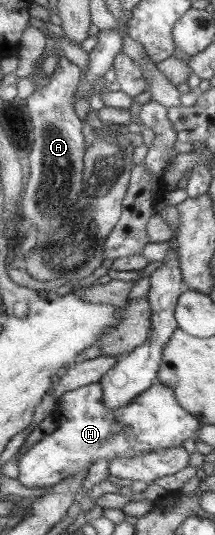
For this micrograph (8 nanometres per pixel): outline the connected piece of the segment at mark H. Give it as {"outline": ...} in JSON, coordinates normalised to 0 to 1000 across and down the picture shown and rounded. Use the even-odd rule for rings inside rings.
{"outline":[[[730,714],[647,735],[637,742],[619,742],[581,761],[553,761],[553,764],[488,761],[474,746],[474,723],[456,716],[367,723],[260,744],[260,757],[237,778],[256,778],[265,798],[228,813],[209,813],[200,821],[144,832],[88,854],[74,895],[126,914],[144,914],[153,908],[237,910],[330,886],[414,877],[414,871],[451,858],[488,856],[493,862],[507,862],[535,856],[656,852],[740,843],[749,837],[842,834],[851,822],[870,819],[893,819],[902,824],[926,821],[926,783],[847,763],[795,723],[744,720]]]}

